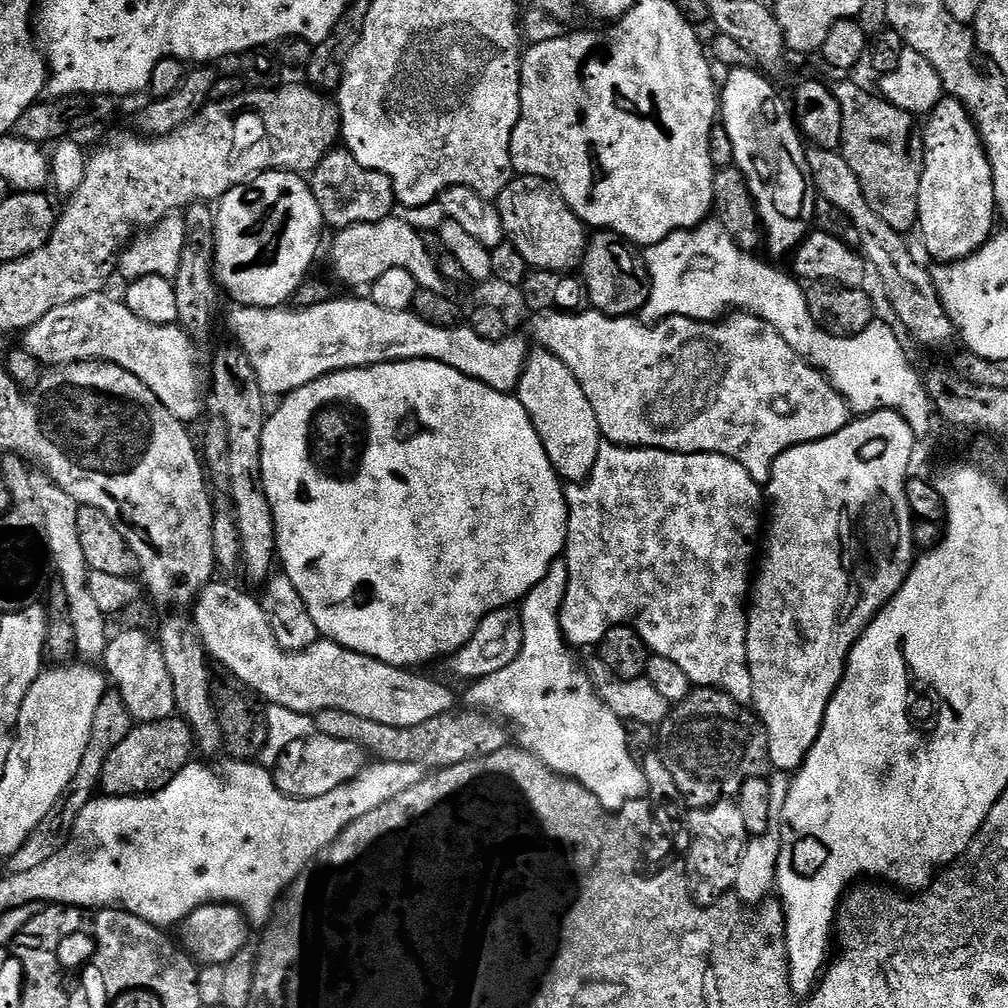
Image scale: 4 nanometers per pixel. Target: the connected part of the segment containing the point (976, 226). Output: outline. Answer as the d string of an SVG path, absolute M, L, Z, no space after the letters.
M945 95L923 121L922 139L924 167L920 169L918 186L918 232L924 235L924 248L936 262L964 260L993 235L992 223L998 220L994 178L980 131L966 106Z

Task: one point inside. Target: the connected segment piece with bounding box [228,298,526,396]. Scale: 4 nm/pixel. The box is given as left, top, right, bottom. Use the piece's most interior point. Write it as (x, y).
(289, 347)

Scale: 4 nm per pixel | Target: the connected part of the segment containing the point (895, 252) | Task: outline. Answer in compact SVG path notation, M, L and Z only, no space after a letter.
M809 147L806 152L806 171L811 183L820 193L819 199L830 202L845 221L852 223L856 236L860 239L859 251L868 261L871 271L880 275L880 284L892 303L892 312L900 319L899 327L909 332L920 344L944 344L951 336L957 335L957 328L942 306L936 293L936 284L932 281L932 272L924 269L912 257L908 244L901 233L895 232L866 202L862 186L850 170L846 158L839 151L830 148Z

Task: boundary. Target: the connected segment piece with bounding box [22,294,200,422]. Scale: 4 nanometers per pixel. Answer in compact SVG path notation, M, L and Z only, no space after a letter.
M109 294L87 296L78 302L70 302L70 306L58 306L46 314L46 318L38 321L33 328L23 333L23 351L39 360L44 366L76 364L79 360L106 360L109 364L122 366L134 378L138 378L174 418L185 422L196 420L200 416L200 364L196 361L196 352L192 349L193 337L176 324L151 324L142 322L138 314L131 312L123 299L116 300Z

